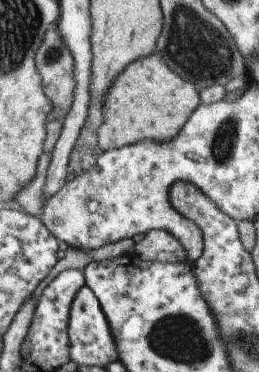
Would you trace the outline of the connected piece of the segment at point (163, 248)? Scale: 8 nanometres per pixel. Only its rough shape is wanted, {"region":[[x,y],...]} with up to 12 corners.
{"region":[[151,229],[134,250],[143,261],[187,259],[181,241],[163,229]]}

